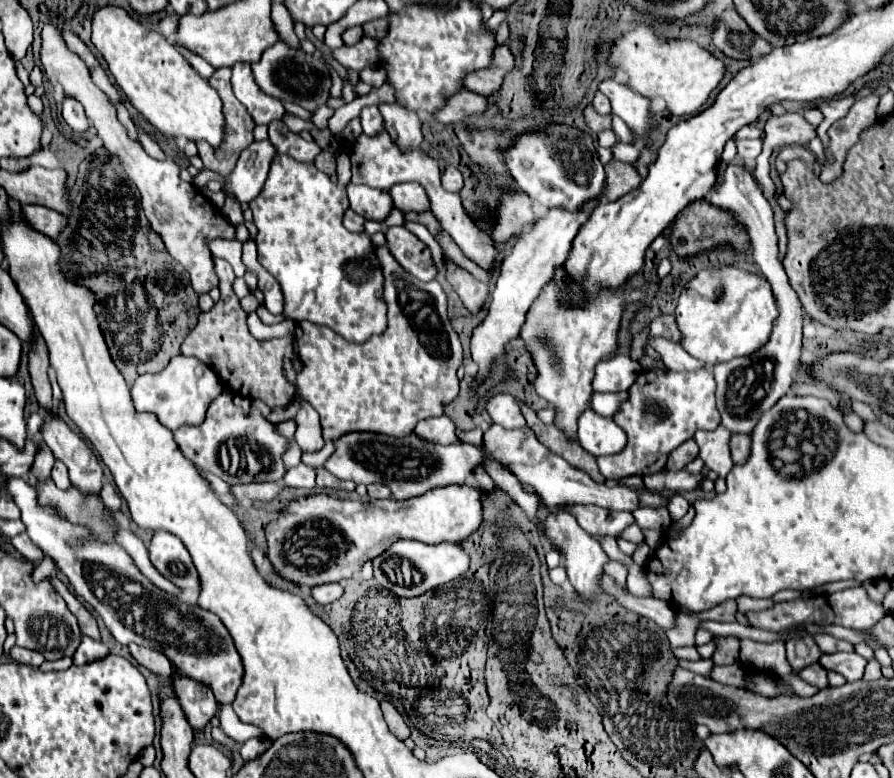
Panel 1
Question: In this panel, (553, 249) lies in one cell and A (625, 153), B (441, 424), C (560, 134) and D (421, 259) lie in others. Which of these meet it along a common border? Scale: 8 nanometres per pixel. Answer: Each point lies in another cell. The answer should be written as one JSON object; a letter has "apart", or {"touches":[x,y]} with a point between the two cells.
{"A":"apart","B":"apart","C":{"touches":[571,211]},"D":"apart"}

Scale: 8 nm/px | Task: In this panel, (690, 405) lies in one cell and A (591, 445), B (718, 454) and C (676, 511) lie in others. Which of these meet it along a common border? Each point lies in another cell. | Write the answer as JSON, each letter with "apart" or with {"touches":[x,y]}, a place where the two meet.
{"A":{"touches":[624,444]},"B":{"touches":[704,429]},"C":"apart"}

